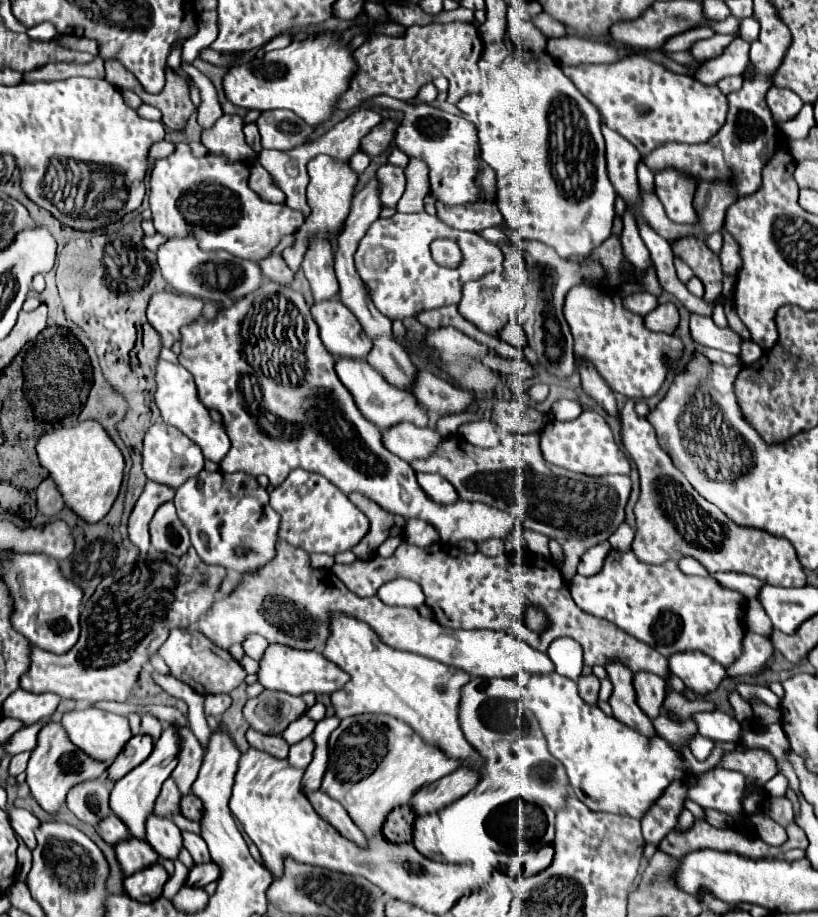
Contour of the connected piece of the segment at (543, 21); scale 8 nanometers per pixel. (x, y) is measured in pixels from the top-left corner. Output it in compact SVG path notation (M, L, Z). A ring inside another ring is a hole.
M541 12L540 16L533 17L532 22L543 34L550 36L550 38L566 36L566 28L562 24L558 24L552 16L545 12Z

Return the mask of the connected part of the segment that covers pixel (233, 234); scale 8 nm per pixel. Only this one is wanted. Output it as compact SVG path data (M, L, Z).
M188 144L156 160L150 176L150 210L158 234L194 236L206 252L226 250L244 260L262 260L286 236L296 232L304 214L286 204L270 204L248 186L250 166L244 160L230 162L224 156L192 156Z

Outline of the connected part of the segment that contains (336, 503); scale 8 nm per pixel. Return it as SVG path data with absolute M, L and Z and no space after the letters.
M308 470L290 472L290 476L270 492L270 506L280 514L278 536L308 554L324 552L334 556L352 550L370 528L366 514L356 508L338 486L330 484L322 474Z

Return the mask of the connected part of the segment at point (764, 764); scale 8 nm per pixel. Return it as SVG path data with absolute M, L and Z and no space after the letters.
M766 750L727 752L724 760L720 762L720 766L722 768L730 768L730 770L738 770L738 772L742 772L746 776L746 780L748 780L746 794L750 794L750 784L754 780L760 786L764 786L764 782L768 782L772 776L778 774L776 762L770 756L770 752L766 752Z

